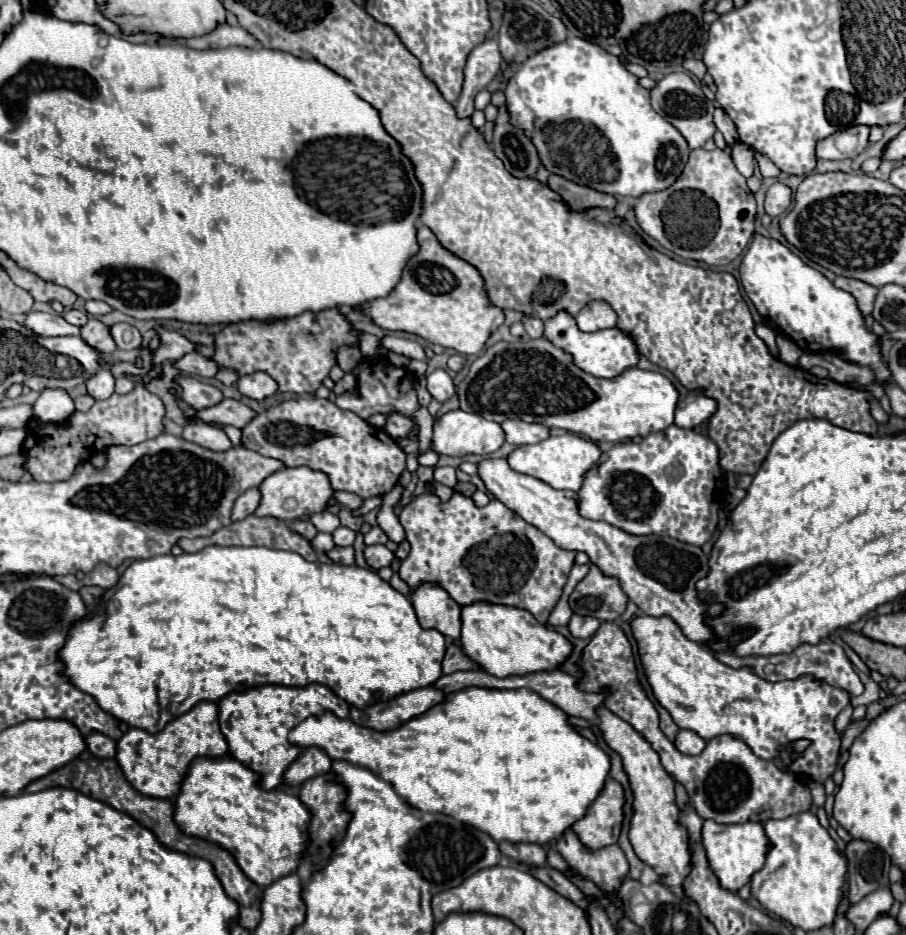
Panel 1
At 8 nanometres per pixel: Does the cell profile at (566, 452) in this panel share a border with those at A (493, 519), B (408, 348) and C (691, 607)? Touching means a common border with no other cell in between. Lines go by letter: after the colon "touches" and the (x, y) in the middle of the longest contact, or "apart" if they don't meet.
A: apart
B: apart
C: touches (538, 478)

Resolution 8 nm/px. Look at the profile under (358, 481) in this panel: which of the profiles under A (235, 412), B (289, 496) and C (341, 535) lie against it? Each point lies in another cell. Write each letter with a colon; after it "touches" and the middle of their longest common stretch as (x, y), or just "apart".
A: touches (250, 420)
B: touches (316, 471)
C: apart

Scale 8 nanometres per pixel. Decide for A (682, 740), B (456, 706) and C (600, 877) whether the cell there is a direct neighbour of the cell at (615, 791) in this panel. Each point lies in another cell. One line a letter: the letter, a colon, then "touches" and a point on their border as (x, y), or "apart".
A: apart
B: touches (590, 804)
C: touches (586, 845)

